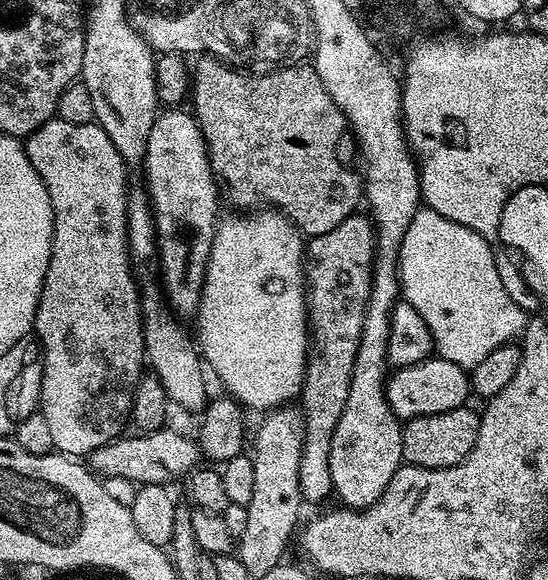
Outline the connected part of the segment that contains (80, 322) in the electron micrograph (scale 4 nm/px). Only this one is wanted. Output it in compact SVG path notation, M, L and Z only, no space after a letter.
M49 120L26 138L25 148L29 163L49 191L55 216L49 271L33 326L43 351L39 405L56 450L72 459L83 459L97 447L116 440L128 428L135 389L145 373L143 306L127 252L129 165L117 147L113 147L113 139L97 123L78 125Z

